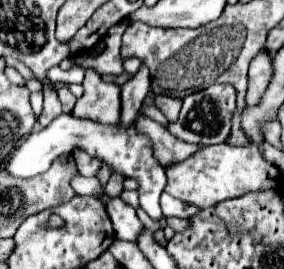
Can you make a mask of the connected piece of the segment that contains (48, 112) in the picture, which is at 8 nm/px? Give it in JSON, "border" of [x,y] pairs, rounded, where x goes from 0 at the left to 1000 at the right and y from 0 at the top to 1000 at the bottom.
{"border":[[[158,335],[151,342],[158,357],[158,379],[151,379],[151,416],[130,431],[130,454],[144,476],[158,476],[165,461],[180,461],[180,446],[194,431],[215,424],[215,379],[201,364],[201,342],[180,342],[180,335]]]}

